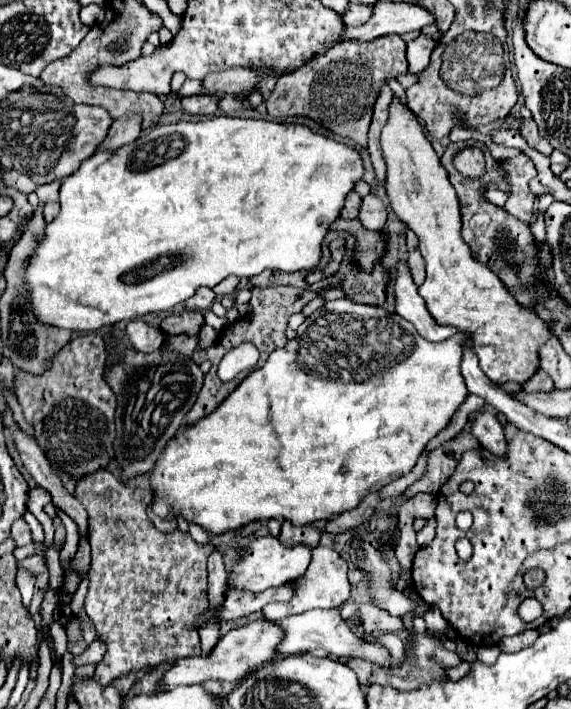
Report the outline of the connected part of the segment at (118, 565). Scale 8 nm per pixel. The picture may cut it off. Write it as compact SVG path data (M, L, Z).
M92 472L76 480L74 496L90 516L90 588L86 614L96 626L108 652L96 666L96 680L112 684L116 678L162 662L198 656L200 638L196 620L208 608L206 560L212 544L198 546L188 534L176 530L162 534L146 514L150 490L128 488L110 472Z

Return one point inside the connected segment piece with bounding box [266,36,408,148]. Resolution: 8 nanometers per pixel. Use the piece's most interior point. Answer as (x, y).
(337, 89)

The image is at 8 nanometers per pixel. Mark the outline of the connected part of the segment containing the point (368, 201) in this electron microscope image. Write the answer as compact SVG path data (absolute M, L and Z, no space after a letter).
M368 194L362 198L362 206L360 206L360 222L364 224L364 228L368 230L382 230L386 226L386 206L384 202L374 196Z

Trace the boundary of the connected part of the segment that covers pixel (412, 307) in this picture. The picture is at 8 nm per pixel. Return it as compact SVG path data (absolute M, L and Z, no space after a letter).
M406 262L398 264L398 278L396 278L396 314L406 318L414 324L418 334L430 342L446 340L454 336L458 330L450 326L440 326L432 320L432 316L426 312L424 300L418 296L418 288L412 282L410 268Z

